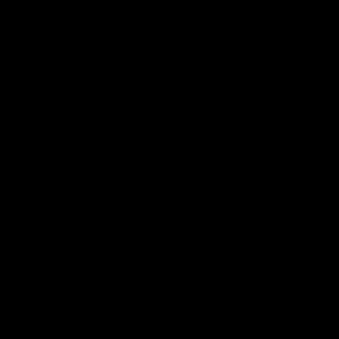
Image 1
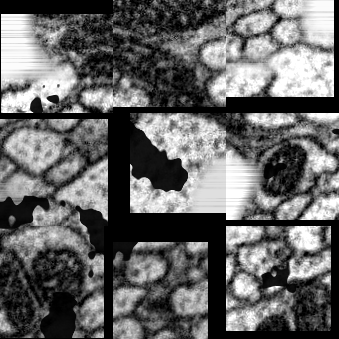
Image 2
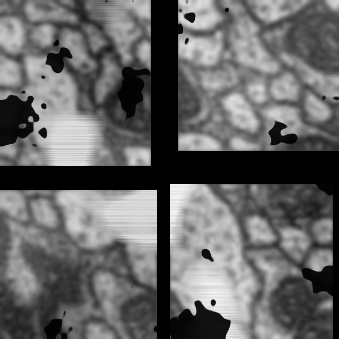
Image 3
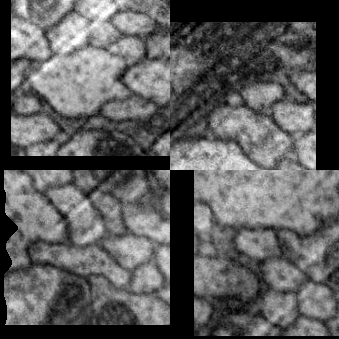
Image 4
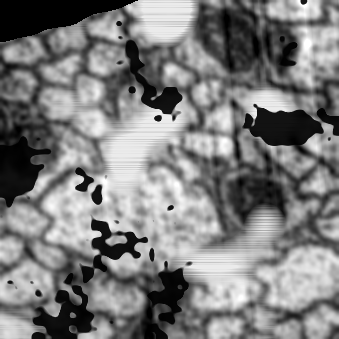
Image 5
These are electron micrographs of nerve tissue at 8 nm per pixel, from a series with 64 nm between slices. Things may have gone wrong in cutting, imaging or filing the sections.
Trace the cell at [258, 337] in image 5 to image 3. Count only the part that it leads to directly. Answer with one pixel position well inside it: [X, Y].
[10, 199]

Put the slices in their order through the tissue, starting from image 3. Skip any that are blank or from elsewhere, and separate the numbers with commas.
3, 5, 4, 2

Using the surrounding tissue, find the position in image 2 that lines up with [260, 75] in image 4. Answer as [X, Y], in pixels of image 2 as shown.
[93, 81]

